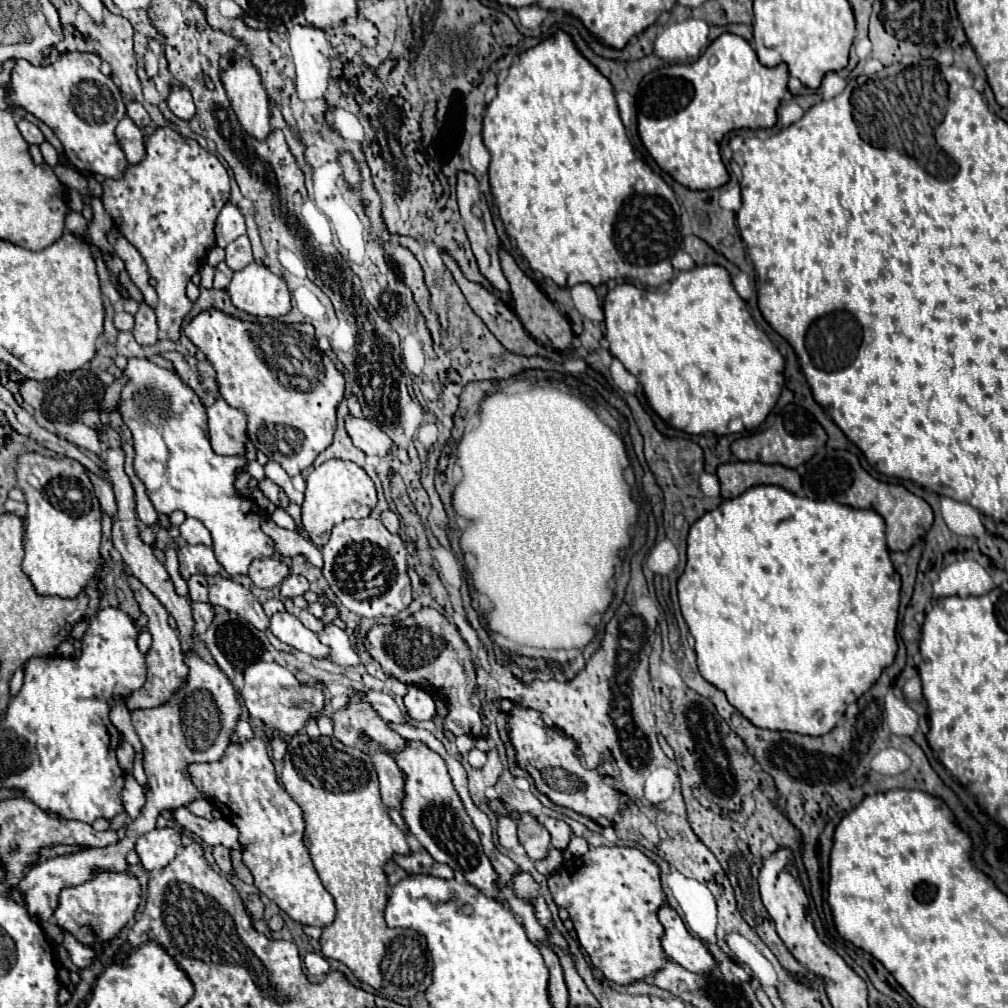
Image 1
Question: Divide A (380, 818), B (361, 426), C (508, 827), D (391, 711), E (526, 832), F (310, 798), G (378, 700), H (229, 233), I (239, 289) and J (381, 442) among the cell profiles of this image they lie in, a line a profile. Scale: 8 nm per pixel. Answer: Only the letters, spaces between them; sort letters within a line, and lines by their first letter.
A F
B J
C
D G
E
H
I

